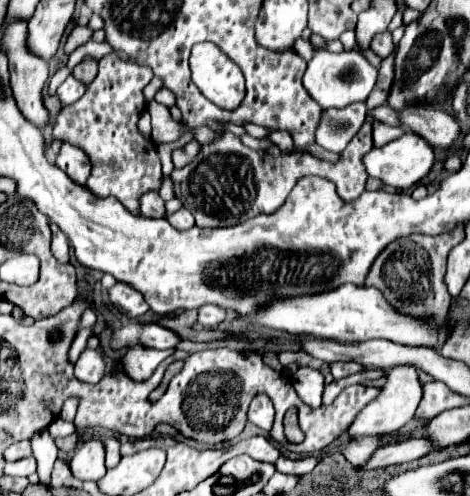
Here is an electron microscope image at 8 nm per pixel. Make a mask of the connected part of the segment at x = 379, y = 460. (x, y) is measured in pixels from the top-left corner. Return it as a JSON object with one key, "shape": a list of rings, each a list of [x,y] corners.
{"shape":[[[414,437],[410,441],[402,441],[398,445],[380,449],[378,455],[374,455],[370,459],[370,465],[366,465],[366,469],[378,469],[378,467],[388,467],[388,465],[400,465],[400,463],[416,461],[416,459],[432,453],[434,449],[438,449],[438,447],[432,445],[432,441],[428,437]]]}

